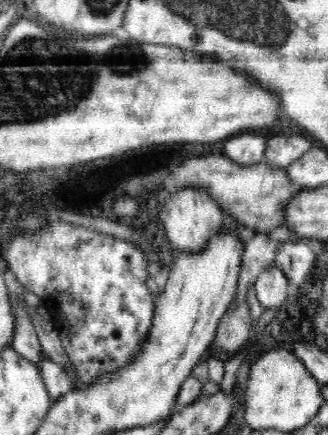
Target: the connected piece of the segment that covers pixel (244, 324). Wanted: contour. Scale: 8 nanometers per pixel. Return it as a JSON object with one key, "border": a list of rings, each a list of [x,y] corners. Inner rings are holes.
{"border":[[[233,302],[221,317],[215,331],[213,345],[223,352],[239,350],[250,338],[250,310],[247,302]]]}

